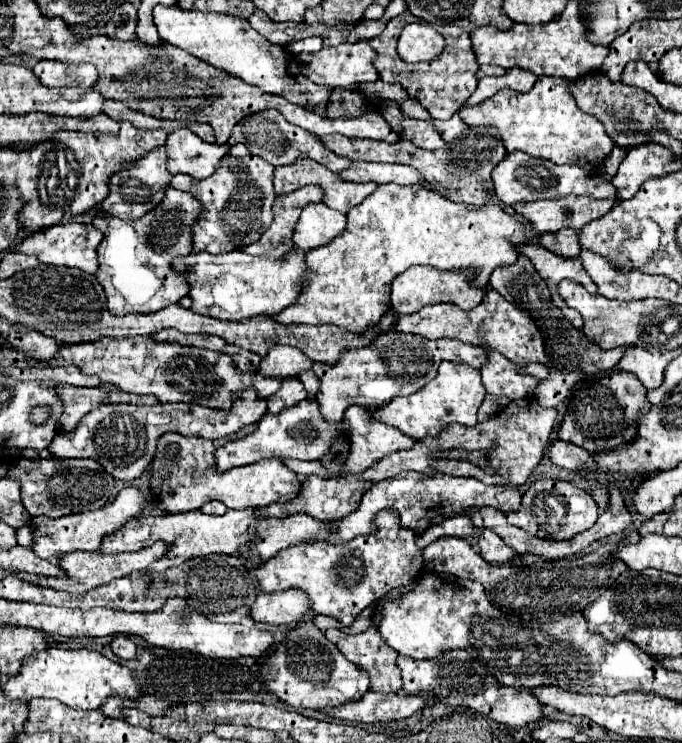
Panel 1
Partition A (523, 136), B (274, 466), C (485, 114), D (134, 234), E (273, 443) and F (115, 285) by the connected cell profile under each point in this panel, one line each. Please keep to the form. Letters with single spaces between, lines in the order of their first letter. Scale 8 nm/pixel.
A C
B
D F
E

